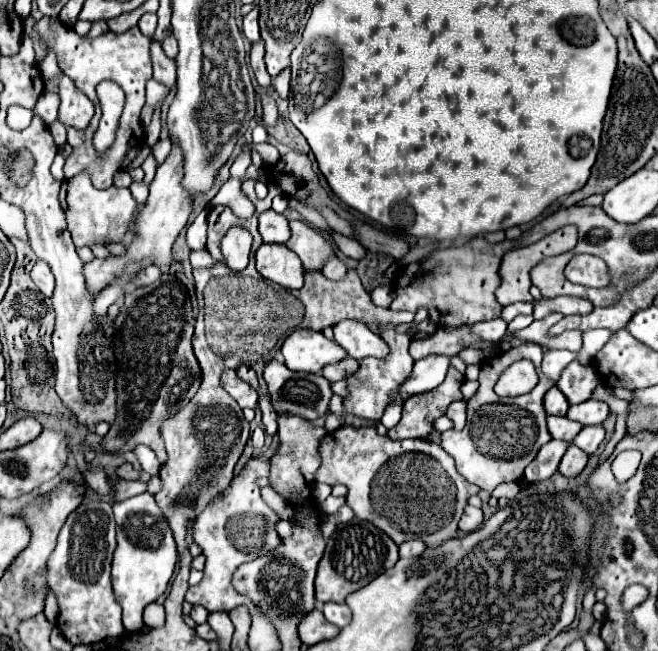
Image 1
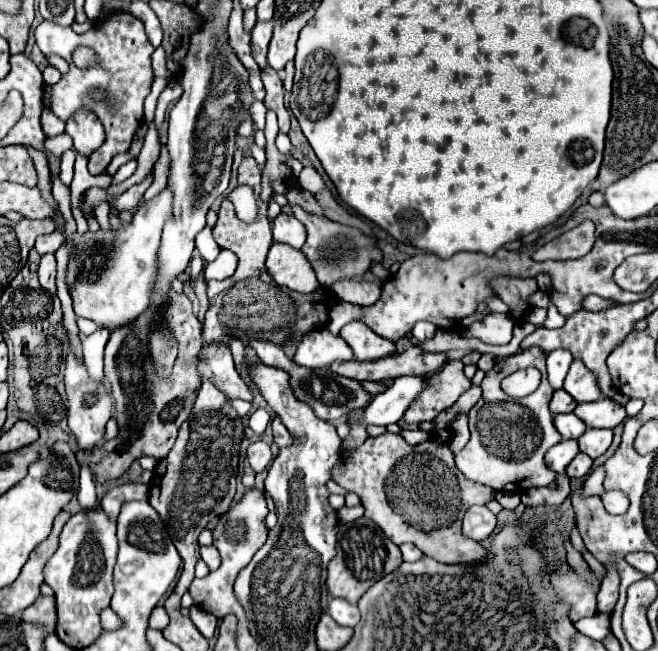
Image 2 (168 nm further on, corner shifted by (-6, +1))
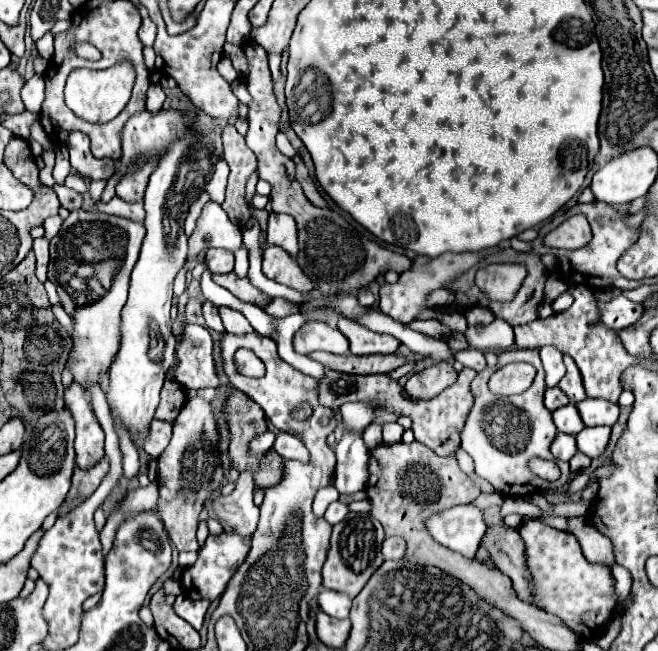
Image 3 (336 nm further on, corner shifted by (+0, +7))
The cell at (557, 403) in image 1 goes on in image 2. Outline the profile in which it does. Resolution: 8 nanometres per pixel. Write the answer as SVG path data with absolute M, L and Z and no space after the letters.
M555 390L553 398L551 398L551 404L549 404L549 408L551 408L553 414L559 414L559 412L573 412L575 406L577 406L577 402L575 402L565 390Z

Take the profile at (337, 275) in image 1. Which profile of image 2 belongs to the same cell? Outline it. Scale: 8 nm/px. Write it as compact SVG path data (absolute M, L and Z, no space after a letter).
M339 280L331 286L331 290L345 302L371 306L377 302L381 294L381 284L377 282L357 282L357 280Z

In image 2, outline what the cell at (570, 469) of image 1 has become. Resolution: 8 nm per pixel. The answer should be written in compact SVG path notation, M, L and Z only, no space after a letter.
M579 452L579 454L569 462L569 466L567 466L567 476L569 476L569 478L583 478L583 476L589 474L591 464L593 464L593 460L591 460L587 454Z

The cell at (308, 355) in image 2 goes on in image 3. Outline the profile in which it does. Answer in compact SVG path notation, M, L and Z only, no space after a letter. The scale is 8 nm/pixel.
M307 322L293 336L293 348L299 354L325 350L331 354L347 354L349 340L333 326L325 322Z

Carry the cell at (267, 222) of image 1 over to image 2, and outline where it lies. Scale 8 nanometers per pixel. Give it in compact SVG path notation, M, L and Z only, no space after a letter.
M279 214L273 220L273 242L301 248L305 244L305 226L301 226L301 222L297 222L291 214Z

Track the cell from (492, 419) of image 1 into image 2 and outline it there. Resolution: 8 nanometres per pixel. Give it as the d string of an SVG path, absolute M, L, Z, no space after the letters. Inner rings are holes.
M537 348L521 350L513 356L499 358L495 366L483 378L483 396L481 400L469 410L469 430L471 438L463 446L463 450L455 452L455 464L463 472L463 476L471 482L485 484L497 492L521 492L531 486L547 486L551 484L557 474L551 472L543 456L545 452L555 446L561 438L553 426L553 416L549 412L549 400L553 396L553 388L547 382L545 372L545 352ZM535 366L541 370L541 386L537 392L529 394L527 398L511 398L501 390L501 378L509 376L515 370Z

